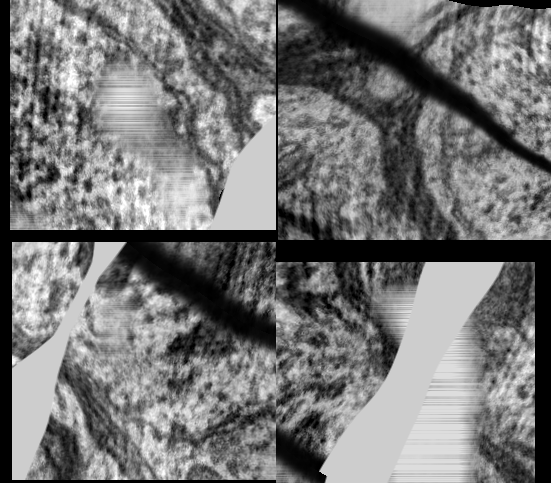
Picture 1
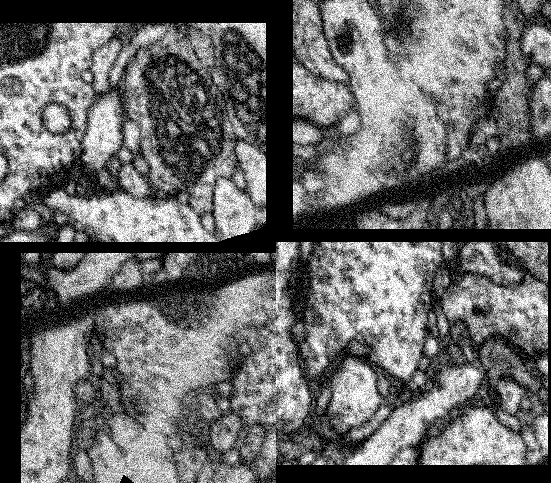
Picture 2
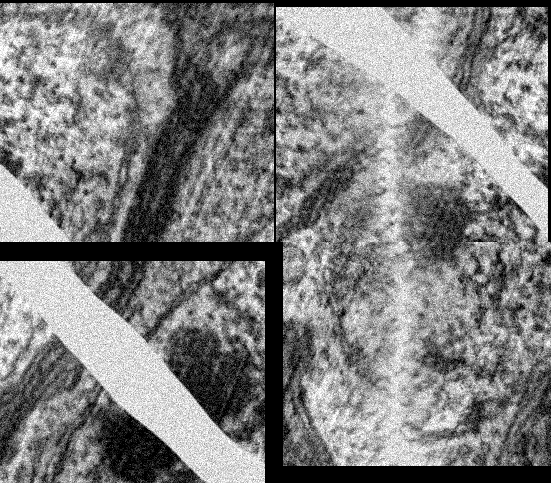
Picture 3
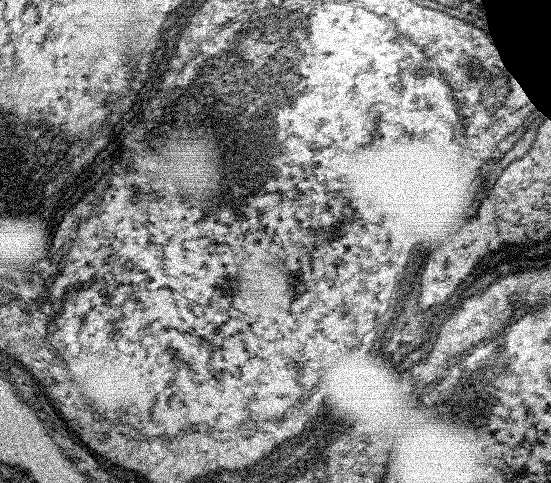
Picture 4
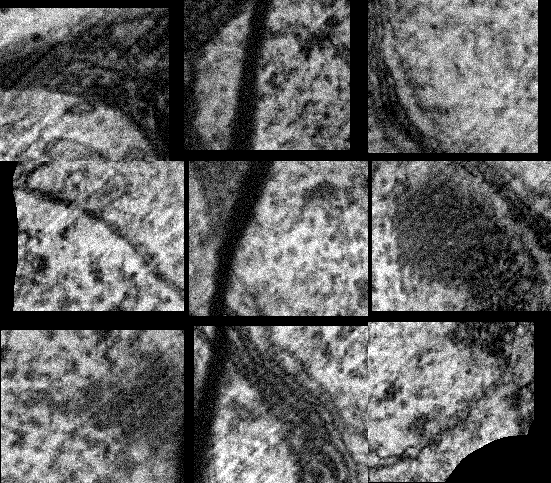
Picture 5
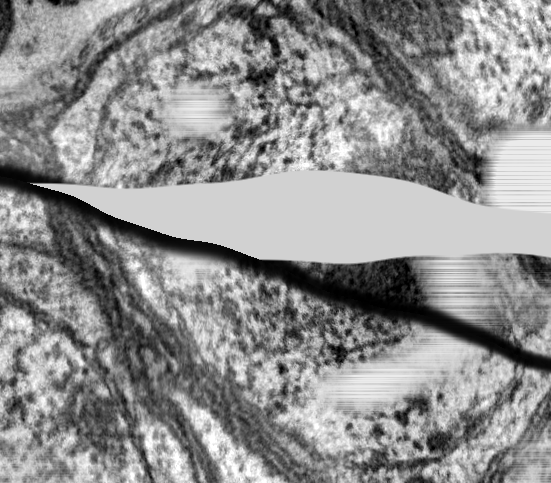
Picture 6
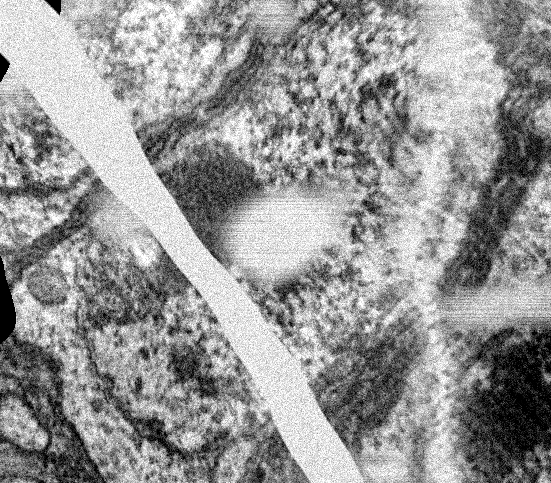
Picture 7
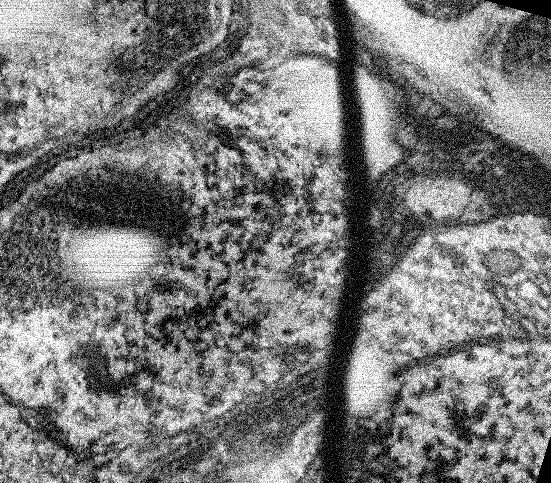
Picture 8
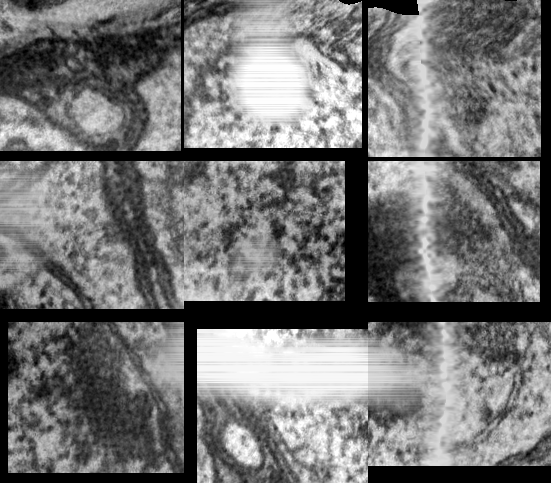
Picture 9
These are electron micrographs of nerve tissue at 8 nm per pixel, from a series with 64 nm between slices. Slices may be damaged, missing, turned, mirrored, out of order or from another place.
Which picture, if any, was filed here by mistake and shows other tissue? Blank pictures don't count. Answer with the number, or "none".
2

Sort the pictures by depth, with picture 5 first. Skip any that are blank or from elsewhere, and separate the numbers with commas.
5, 3, 7, 8, 9, 1, 4, 6

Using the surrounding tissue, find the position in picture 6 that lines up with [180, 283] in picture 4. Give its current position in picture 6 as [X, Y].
[256, 146]

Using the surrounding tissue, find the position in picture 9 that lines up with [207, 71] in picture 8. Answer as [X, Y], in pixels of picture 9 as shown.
[390, 103]

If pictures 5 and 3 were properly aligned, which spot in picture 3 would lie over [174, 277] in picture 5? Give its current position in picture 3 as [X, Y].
[192, 276]

